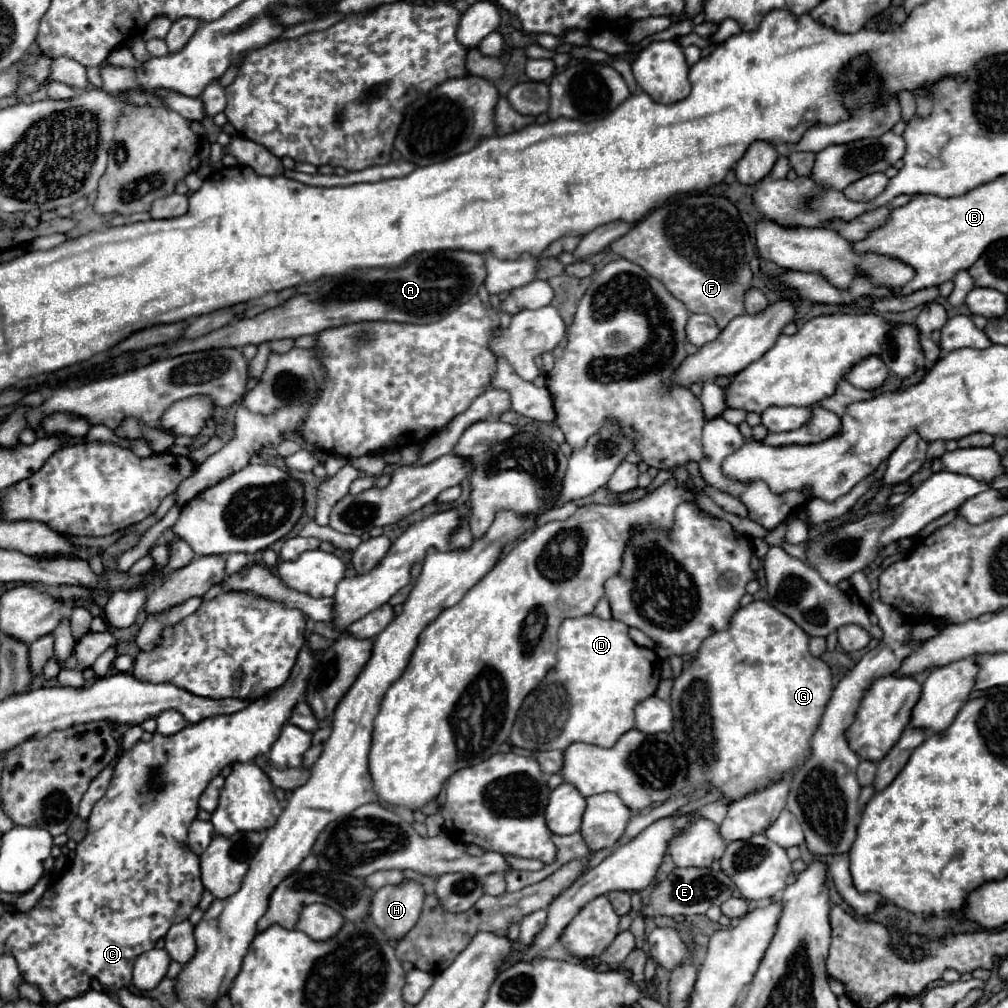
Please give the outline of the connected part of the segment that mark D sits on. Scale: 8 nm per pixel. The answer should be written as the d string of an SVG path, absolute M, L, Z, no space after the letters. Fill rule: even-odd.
M596 615L578 619L564 619L558 631L558 663L548 671L546 679L522 703L510 741L516 747L532 751L564 751L570 743L582 741L598 747L614 747L614 743L634 727L634 707L652 697L660 683L660 657L646 647L638 647L628 637L628 625L610 619L604 621Z

